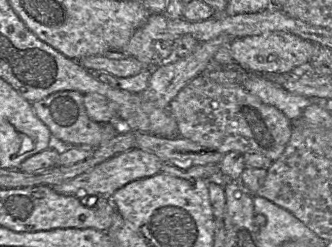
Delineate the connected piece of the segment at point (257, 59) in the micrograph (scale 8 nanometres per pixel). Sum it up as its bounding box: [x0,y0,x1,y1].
[229,31,315,75]

